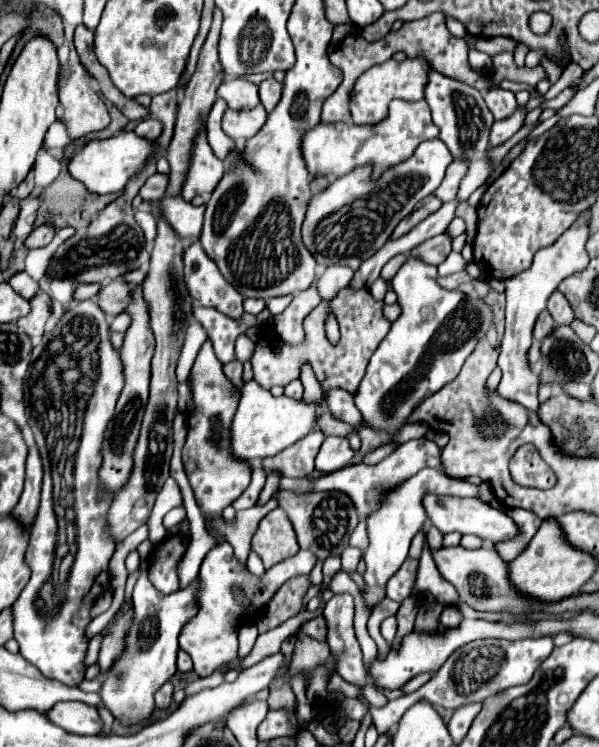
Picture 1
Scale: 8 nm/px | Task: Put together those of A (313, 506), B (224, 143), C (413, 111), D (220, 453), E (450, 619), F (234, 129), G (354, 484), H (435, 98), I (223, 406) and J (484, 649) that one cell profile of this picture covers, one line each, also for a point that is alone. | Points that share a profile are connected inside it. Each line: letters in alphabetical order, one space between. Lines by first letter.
A
B
C
D I
E
F
G
H
J

